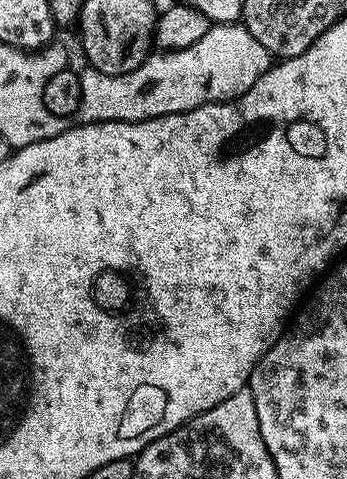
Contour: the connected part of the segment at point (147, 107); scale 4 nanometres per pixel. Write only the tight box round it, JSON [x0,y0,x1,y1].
[76,23,271,124]

